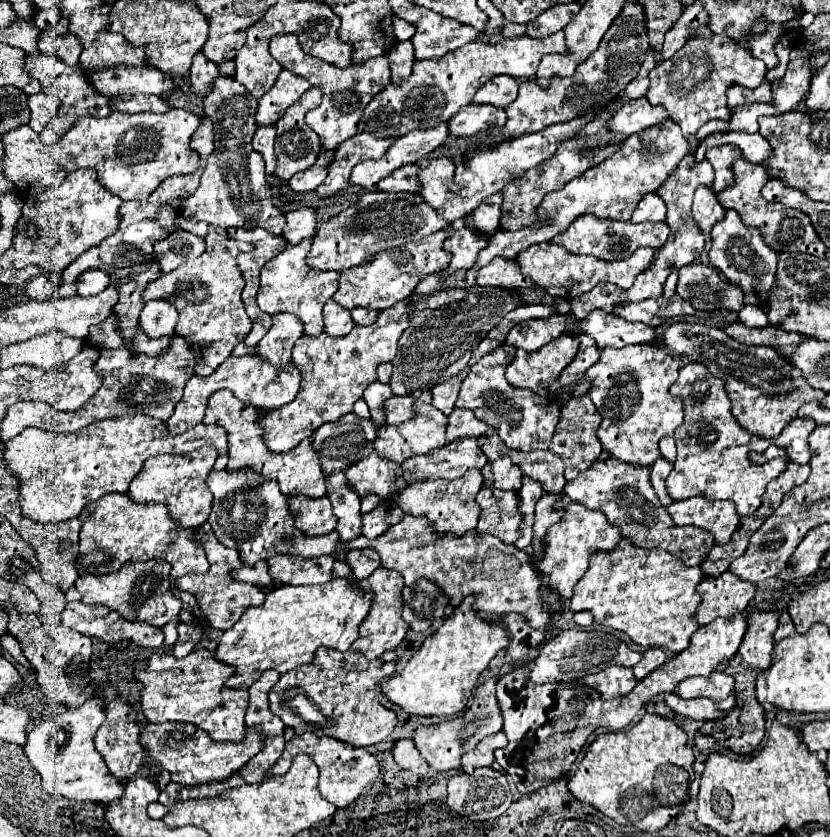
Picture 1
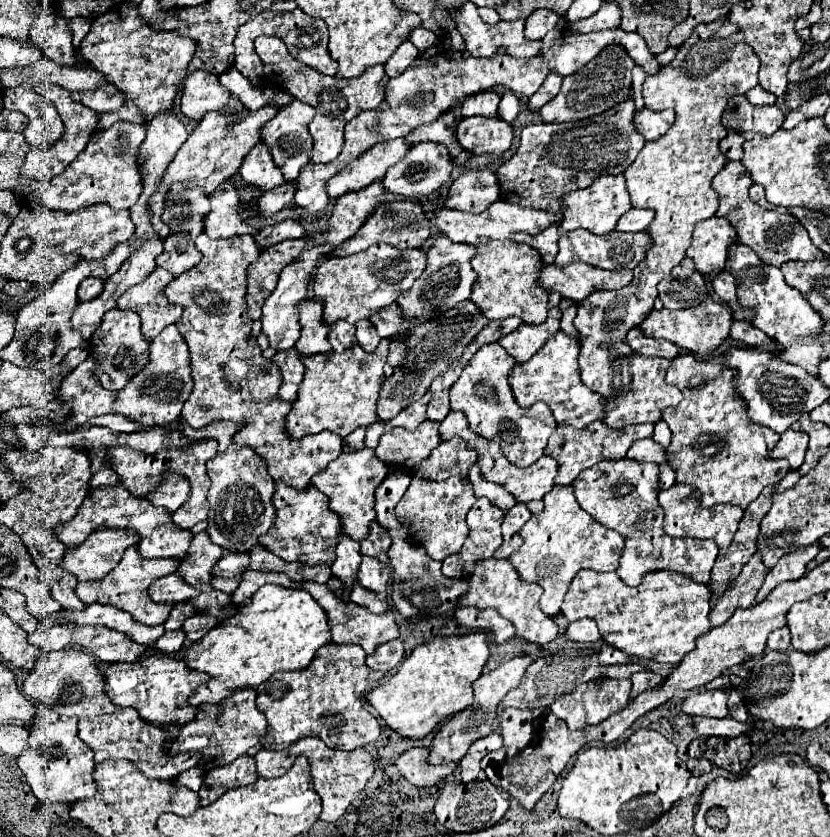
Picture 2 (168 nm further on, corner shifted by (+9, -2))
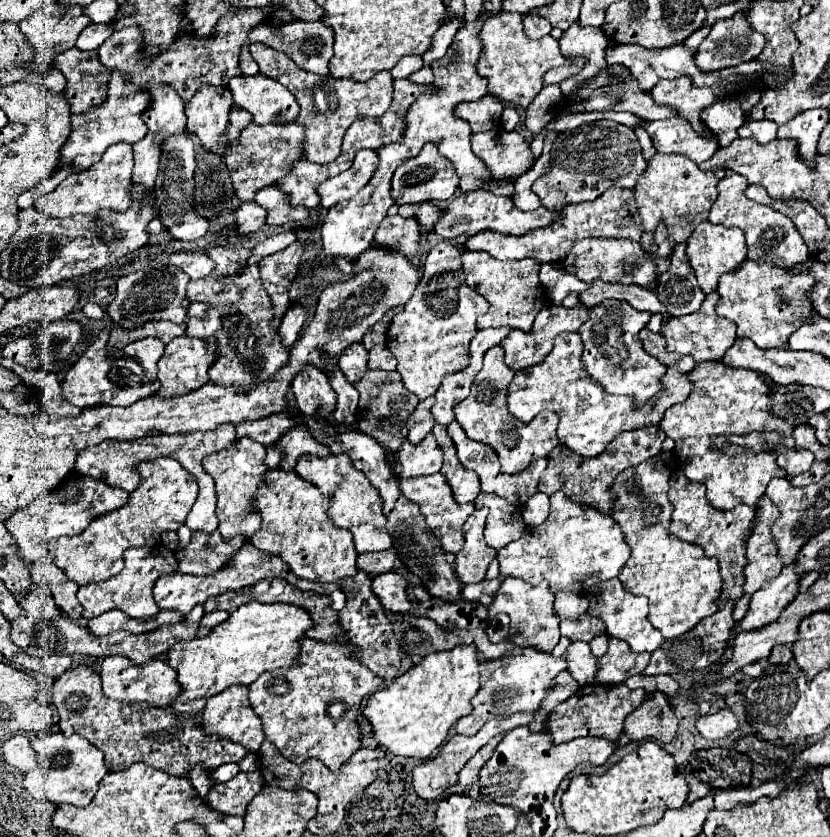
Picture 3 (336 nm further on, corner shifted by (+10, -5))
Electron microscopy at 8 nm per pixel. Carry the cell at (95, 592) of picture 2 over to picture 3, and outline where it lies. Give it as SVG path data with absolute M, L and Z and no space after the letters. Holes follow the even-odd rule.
M154 545L154 547L134 547L126 551L124 555L124 569L114 575L112 579L106 579L102 583L90 583L82 585L78 589L78 601L84 607L84 617L90 619L94 615L100 615L110 609L120 609L128 617L134 619L154 619L158 615L158 605L152 599L152 587L160 575L174 573L178 571L178 559L174 551L170 551L164 545Z

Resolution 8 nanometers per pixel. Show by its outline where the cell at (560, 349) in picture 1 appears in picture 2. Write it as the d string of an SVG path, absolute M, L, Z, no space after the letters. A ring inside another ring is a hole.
M559 330L531 360L515 364L515 368L509 374L509 384L513 388L517 404L521 408L529 408L535 402L545 402L551 408L559 426L573 426L577 430L587 428L587 424L595 420L601 420L607 402L603 396L591 392L585 384L581 384L577 354L579 342L573 336Z

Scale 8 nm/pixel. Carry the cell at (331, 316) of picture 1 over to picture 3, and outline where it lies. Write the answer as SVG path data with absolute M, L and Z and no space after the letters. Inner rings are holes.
M352 343L350 347L346 347L338 359L338 367L342 369L342 373L346 375L346 379L350 383L356 383L358 379L362 379L362 375L368 369L368 359L366 359L366 349L364 343Z

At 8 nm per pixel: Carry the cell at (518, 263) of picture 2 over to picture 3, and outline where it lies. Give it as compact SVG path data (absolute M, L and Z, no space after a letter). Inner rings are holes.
M464 251L462 253L462 269L466 273L466 283L476 289L490 303L488 313L478 317L476 327L514 327L520 331L530 331L536 313L546 303L544 287L538 279L540 265L536 259L520 259L520 261L498 261L486 251Z

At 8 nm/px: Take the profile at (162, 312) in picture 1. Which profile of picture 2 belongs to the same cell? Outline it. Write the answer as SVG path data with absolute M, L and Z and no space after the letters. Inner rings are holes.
M155 268L147 280L137 286L131 286L121 298L117 308L137 312L141 318L141 332L145 338L153 340L165 326L175 324L181 318L181 306L171 304L167 296L163 296L163 288L175 280L171 272L163 268Z

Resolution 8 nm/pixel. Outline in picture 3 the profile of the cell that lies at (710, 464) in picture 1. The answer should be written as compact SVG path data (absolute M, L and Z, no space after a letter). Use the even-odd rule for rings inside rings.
M706 361L696 365L686 377L692 381L688 399L668 407L660 419L660 429L676 443L672 453L676 453L678 467L690 481L706 485L706 499L714 509L728 511L738 503L756 507L766 485L774 477L786 477L786 471L776 465L776 457L792 449L792 427L770 415L770 387L756 371L730 367L722 361ZM770 431L778 431L784 437L776 453L770 449L754 449L742 437Z

